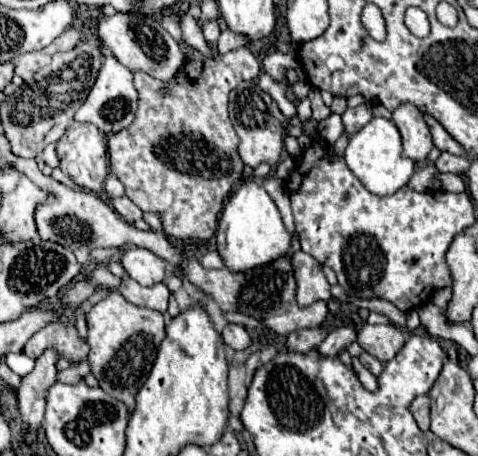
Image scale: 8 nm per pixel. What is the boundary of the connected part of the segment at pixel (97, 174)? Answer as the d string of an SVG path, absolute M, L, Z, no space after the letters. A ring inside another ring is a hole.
M73 122L57 142L57 156L61 160L63 174L67 174L75 184L89 188L95 194L103 192L103 178L107 176L107 146L97 126Z

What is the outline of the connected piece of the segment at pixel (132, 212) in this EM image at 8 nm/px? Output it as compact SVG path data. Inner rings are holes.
M121 196L121 198L105 198L111 206L113 206L113 210L125 220L125 222L129 222L129 224L133 224L135 220L139 220L141 216L143 216L143 212L127 198L127 196Z

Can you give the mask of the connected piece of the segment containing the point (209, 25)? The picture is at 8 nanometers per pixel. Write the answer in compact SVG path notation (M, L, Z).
M207 20L203 24L203 34L205 34L207 42L217 42L217 38L219 38L219 22L217 20Z

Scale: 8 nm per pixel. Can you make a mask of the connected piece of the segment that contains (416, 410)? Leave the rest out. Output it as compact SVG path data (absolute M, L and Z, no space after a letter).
M417 396L411 404L411 412L423 432L429 430L429 404L431 404L429 396Z

